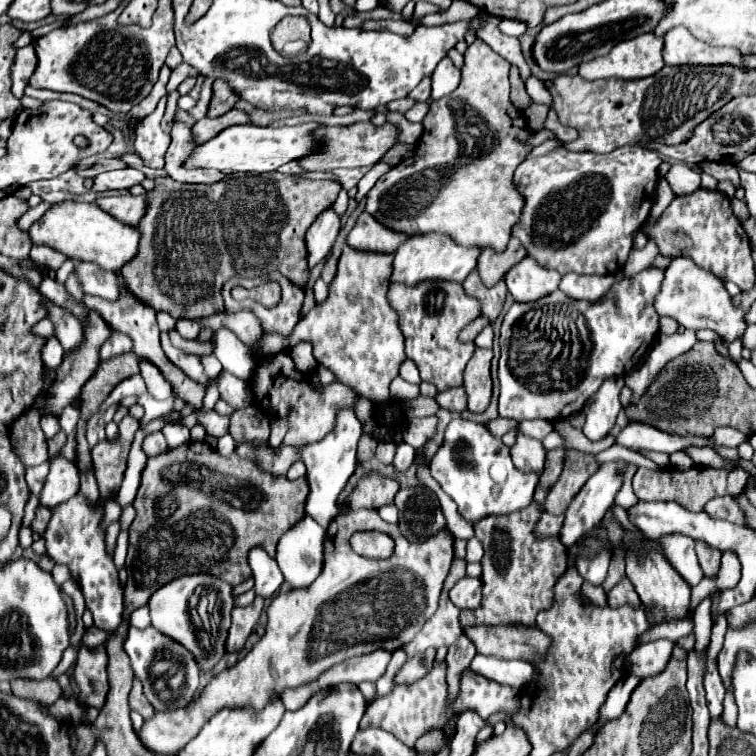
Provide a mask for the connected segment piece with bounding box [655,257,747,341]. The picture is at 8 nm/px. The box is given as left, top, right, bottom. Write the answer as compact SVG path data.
M671 257L671 263L665 269L661 293L655 301L655 309L659 315L669 315L687 329L713 329L725 341L741 337L747 327L743 321L743 311L733 307L731 295L725 291L723 281L713 273L699 269L693 261L689 261L689 257Z

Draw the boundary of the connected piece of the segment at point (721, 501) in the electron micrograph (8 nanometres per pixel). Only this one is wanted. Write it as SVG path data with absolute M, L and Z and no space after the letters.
M733 495L717 497L717 499L713 499L713 501L709 501L705 505L705 511L711 517L733 521L735 525L745 525L745 511L743 511L743 507L739 503L739 497L733 497Z

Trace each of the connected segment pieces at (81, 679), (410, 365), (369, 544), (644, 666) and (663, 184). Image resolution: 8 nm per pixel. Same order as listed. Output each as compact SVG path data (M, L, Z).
M105 645L89 649L81 647L73 669L73 681L79 689L79 701L101 709L107 697L107 651Z
M403 361L403 365L401 365L401 373L399 373L405 381L409 381L409 383L421 383L421 377L419 377L419 369L417 369L417 365L413 363L413 361Z
M361 531L351 537L351 547L359 555L385 559L393 553L393 539L381 531Z
M659 639L659 641L651 641L651 643L635 647L627 655L629 671L633 675L637 675L639 679L661 673L665 669L665 665L669 663L671 649L673 649L673 643L669 639Z
M659 179L657 191L655 191L655 205L651 209L653 217L659 217L659 213L664 211L672 201L672 190L665 179Z

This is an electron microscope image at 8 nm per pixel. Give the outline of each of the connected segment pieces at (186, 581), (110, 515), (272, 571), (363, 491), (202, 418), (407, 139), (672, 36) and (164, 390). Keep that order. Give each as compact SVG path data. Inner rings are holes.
M181 575L157 589L147 605L151 609L151 625L175 641L181 641L181 645L185 645L201 665L201 661L205 663L205 649L199 645L187 617L189 599L197 587L201 587L201 579L197 583L195 575Z
M115 499L107 501L107 505L105 505L105 515L103 515L103 519L101 519L101 527L107 529L111 523L119 521L119 517L121 517L121 507L119 507L119 503L117 503Z
M255 547L249 551L249 565L253 569L257 595L269 599L283 583L283 573L277 561L263 547Z
M367 475L359 481L355 491L349 495L345 501L347 507L351 509L361 509L361 507L381 507L393 501L399 485L387 477L379 475Z
M207 411L207 413L193 413L189 417L183 417L183 419L169 418L167 423L187 425L189 429L195 425L195 423L203 423L207 433L209 435L215 435L215 437L221 437L221 435L227 435L229 433L229 417L221 417L217 415L215 411Z
M389 113L386 118L389 123L397 125L397 129L399 129L397 141L399 143L411 143L413 145L421 139L421 135L423 135L423 125L421 123L413 123L413 121L405 119L401 113Z
M685 27L665 33L665 65L737 65L743 67L741 53L729 47L713 47L695 39Z
M139 359L139 369L141 369L141 375L149 387L149 393L155 397L155 399L167 399L167 397L173 397L173 389L171 385L167 383L167 379L163 377L163 373L151 363L151 361L145 361L145 359Z

